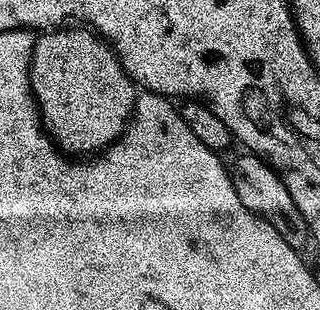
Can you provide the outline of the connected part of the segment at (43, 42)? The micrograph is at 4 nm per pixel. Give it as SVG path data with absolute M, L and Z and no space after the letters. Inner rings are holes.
M32 32L31 46L27 46L27 98L31 98L31 111L35 113L35 126L39 126L39 135L43 142L47 142L47 150L63 162L64 168L86 168L87 166L99 166L99 162L107 162L107 154L123 142L127 134L131 134L131 126L135 126L135 114L139 114L139 102L148 98L151 91L144 90L140 82L135 82L133 76L127 74L124 66L119 65L118 58L114 57L110 49L105 48L102 41L97 40L91 32L87 34L59 34L63 32Z

